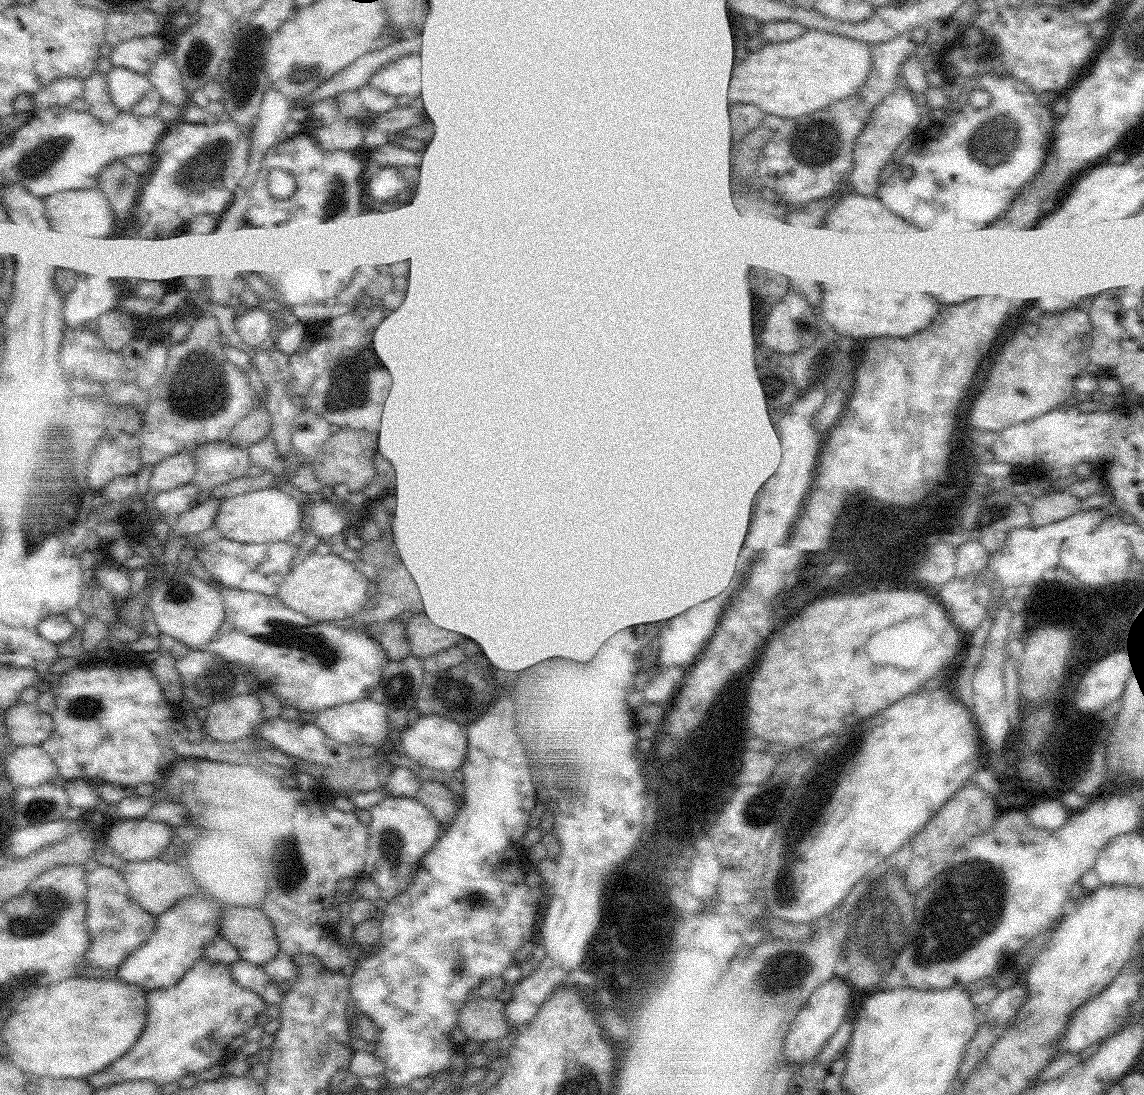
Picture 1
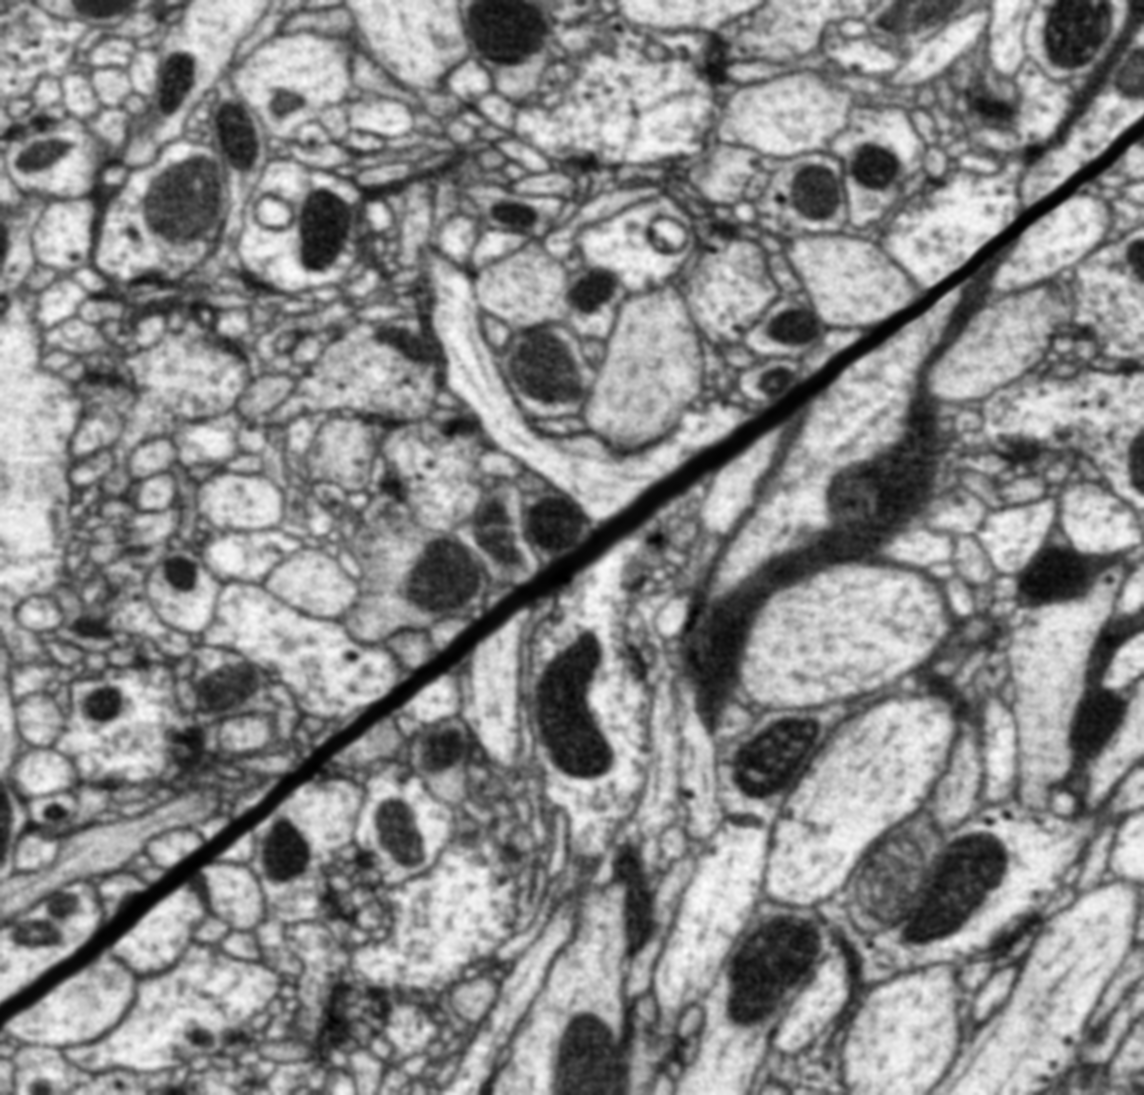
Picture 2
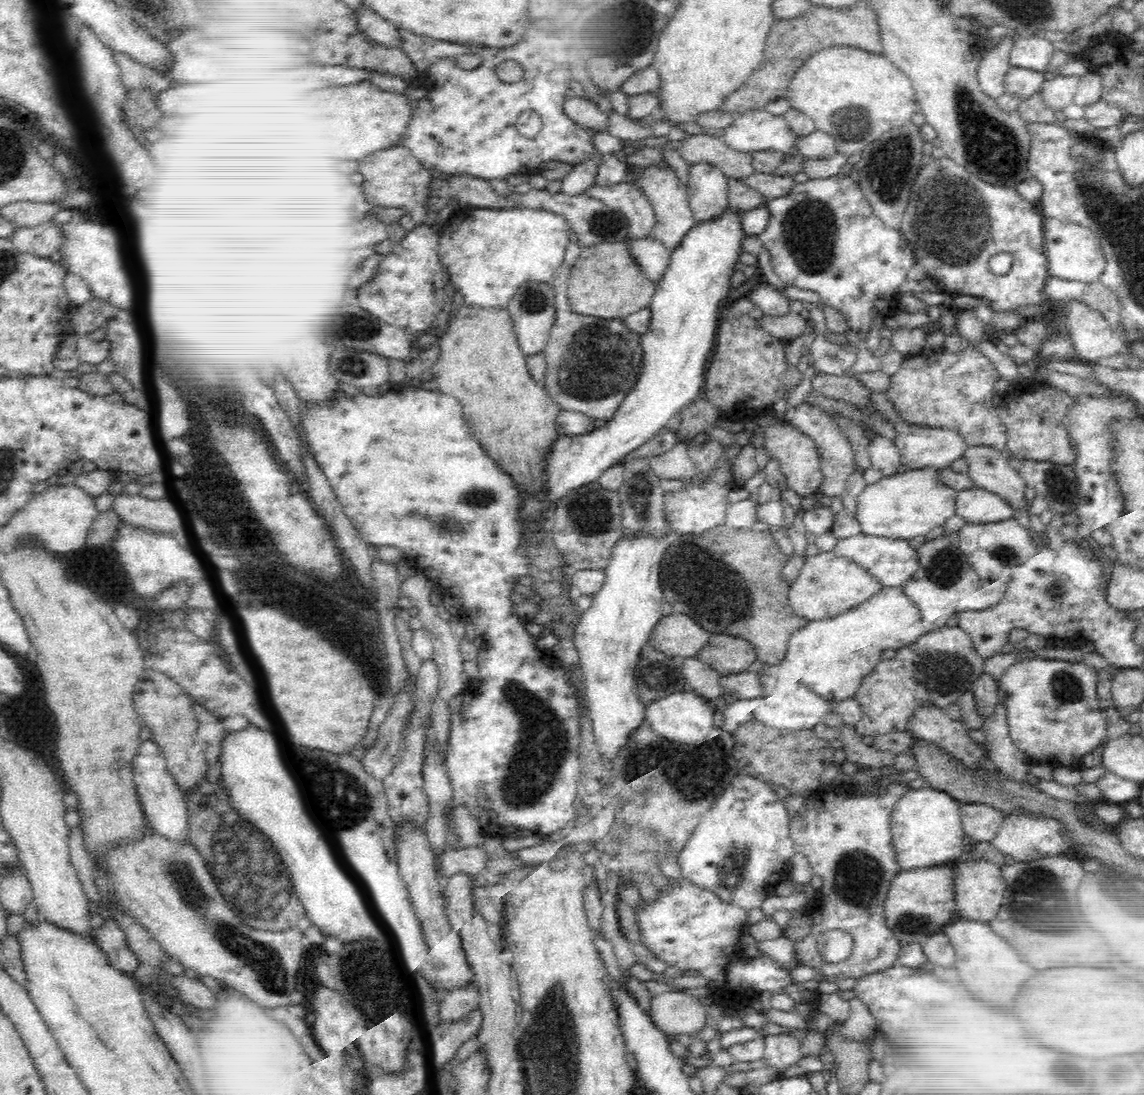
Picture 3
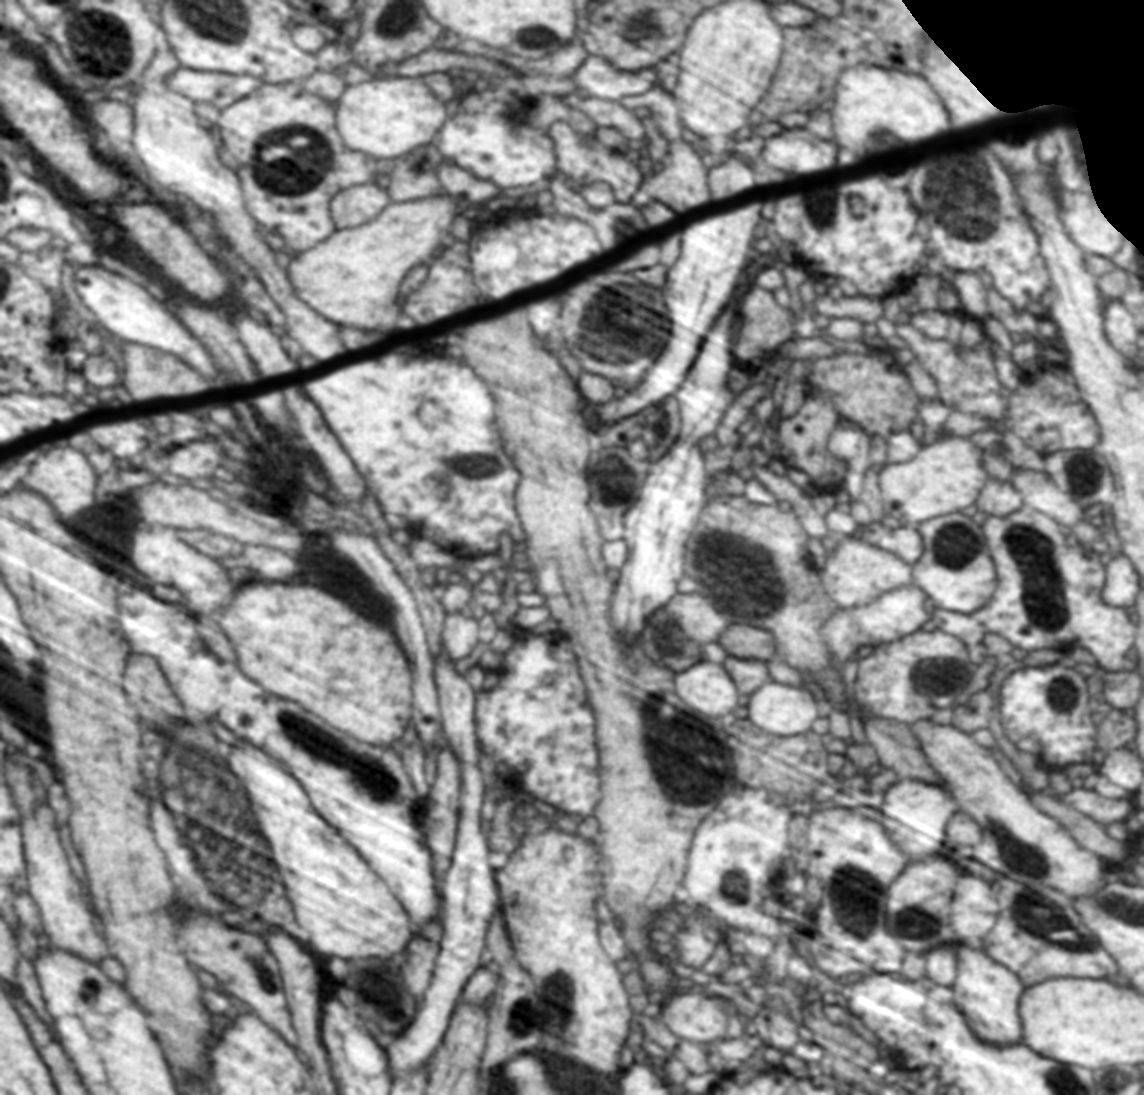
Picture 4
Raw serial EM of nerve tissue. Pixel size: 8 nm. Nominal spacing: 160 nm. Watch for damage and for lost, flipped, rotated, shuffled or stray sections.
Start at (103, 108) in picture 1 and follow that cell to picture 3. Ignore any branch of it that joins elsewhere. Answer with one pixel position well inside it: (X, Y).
(1059, 92)

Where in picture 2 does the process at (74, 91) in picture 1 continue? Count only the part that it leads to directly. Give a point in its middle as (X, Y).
(47, 93)

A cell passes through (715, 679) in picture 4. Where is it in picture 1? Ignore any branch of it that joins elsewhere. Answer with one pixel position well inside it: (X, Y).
(434, 742)

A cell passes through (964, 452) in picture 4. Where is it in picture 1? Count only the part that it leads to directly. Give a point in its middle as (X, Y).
(266, 516)

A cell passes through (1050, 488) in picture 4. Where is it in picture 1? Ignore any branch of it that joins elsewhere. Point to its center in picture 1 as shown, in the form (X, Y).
(172, 471)

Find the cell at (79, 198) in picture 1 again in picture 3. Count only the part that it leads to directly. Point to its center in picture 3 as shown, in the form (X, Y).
(1073, 252)

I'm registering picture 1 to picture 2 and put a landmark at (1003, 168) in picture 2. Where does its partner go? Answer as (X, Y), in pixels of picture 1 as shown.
(1005, 126)

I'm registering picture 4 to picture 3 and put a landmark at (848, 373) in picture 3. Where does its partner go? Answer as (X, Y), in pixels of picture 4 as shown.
(859, 343)

